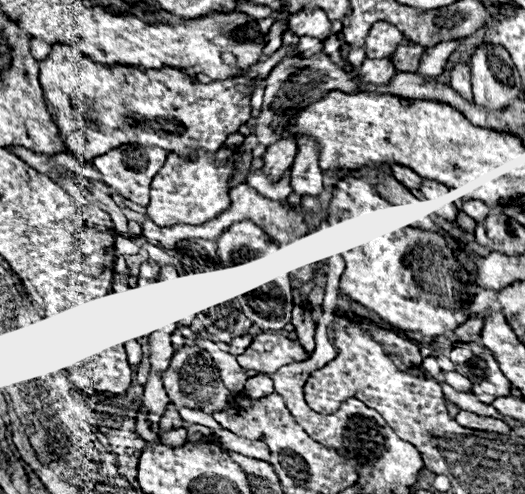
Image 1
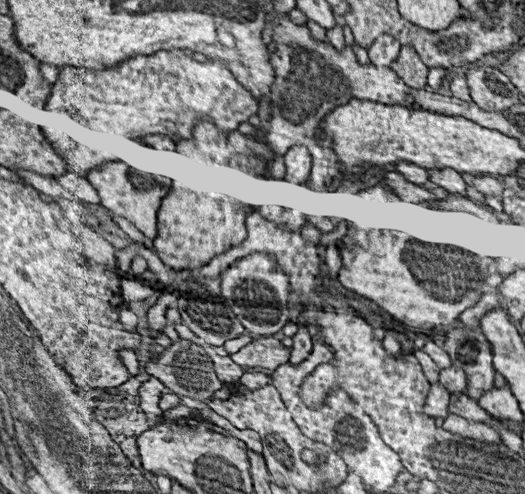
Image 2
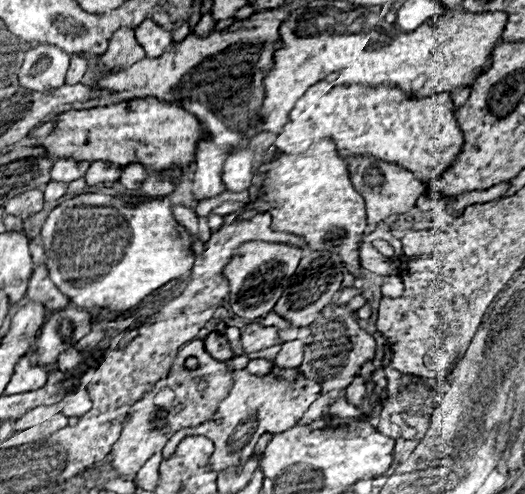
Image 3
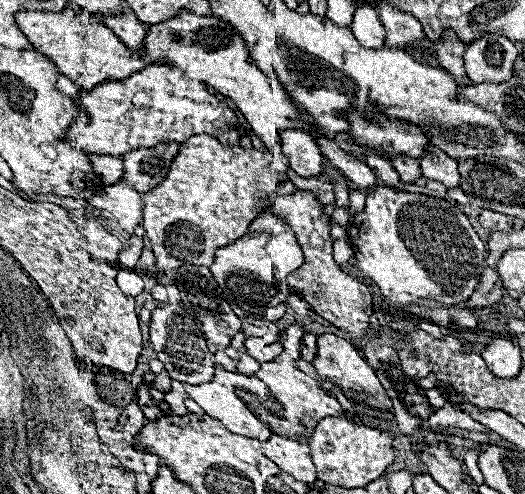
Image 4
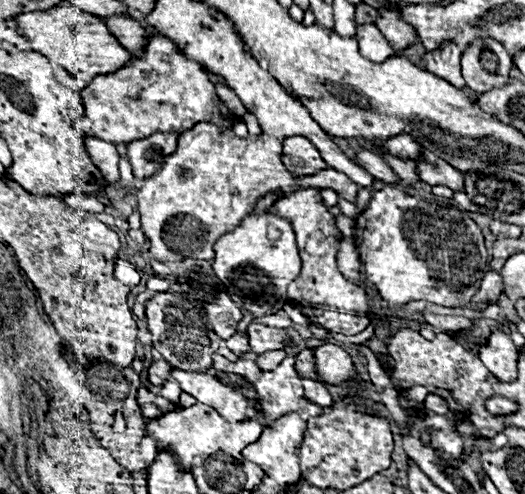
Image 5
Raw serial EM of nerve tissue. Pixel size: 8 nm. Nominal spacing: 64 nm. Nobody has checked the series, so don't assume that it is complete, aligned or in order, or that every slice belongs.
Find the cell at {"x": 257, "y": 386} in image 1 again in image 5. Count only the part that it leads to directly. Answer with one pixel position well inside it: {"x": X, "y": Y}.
{"x": 265, "y": 361}

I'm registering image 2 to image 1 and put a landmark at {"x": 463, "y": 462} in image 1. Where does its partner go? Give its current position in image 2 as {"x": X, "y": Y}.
{"x": 447, "y": 469}

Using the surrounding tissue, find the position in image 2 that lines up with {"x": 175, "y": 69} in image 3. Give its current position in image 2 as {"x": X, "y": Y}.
{"x": 360, "y": 74}

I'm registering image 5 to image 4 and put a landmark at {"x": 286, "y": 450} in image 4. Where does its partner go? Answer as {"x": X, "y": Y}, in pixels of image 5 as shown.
{"x": 270, "y": 454}

